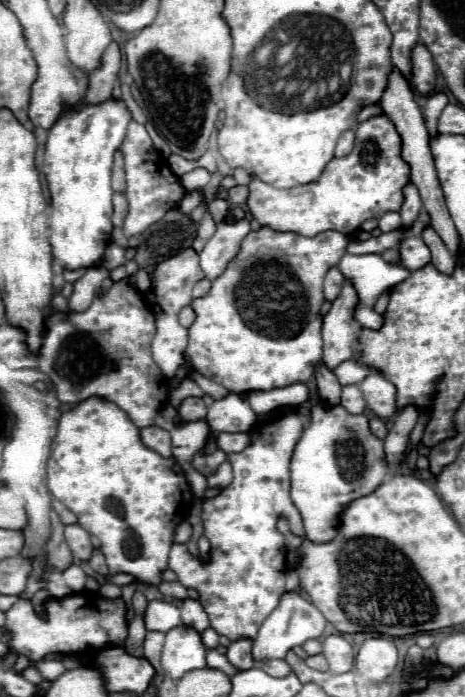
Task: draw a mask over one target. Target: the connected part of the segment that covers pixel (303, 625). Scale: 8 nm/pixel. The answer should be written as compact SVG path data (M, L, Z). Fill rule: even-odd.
M287 591L281 597L279 607L273 611L273 615L269 615L265 619L265 623L261 625L257 639L253 641L253 659L255 661L269 661L269 659L283 659L287 655L289 649L303 645L307 639L319 639L325 631L325 617L321 615L321 611L317 611L317 607L313 607L309 601L305 601L299 591Z

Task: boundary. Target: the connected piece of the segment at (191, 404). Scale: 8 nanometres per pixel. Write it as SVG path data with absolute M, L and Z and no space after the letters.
M187 397L179 405L179 415L183 419L187 419L187 421L199 421L199 419L205 419L207 407L205 407L203 399L199 399L199 397Z

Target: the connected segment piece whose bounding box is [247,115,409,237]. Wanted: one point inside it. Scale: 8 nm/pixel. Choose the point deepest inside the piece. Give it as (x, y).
(367, 183)

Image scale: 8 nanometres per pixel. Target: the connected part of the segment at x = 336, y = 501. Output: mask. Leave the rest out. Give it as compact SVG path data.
M323 405L313 407L309 423L291 457L291 501L303 517L305 535L309 541L313 543L331 541L337 535L337 529L341 527L341 513L347 509L347 505L359 497L373 493L385 481L387 467L381 443L383 441L369 431L367 415L349 415L341 405L331 409Z

